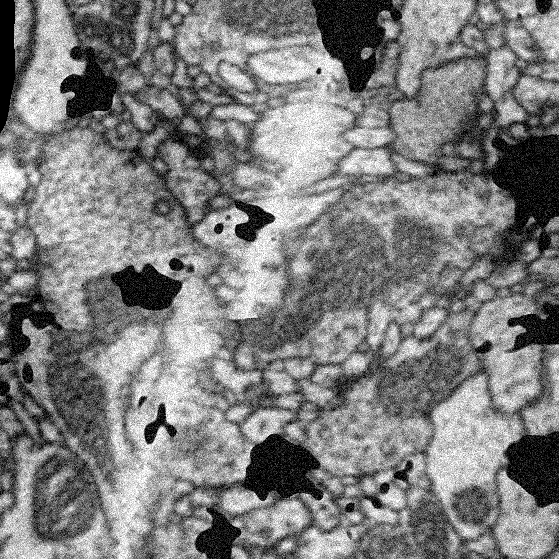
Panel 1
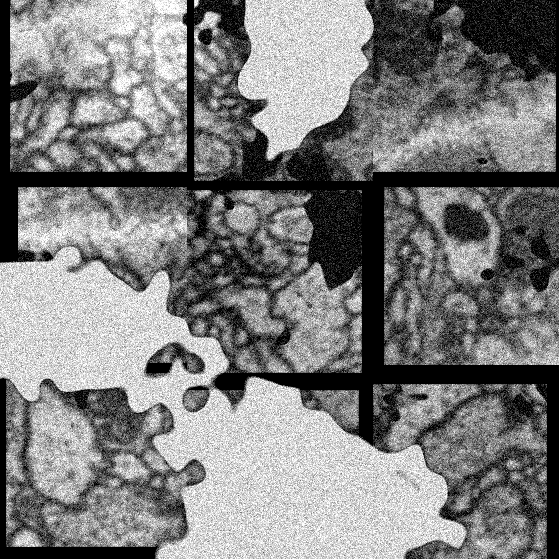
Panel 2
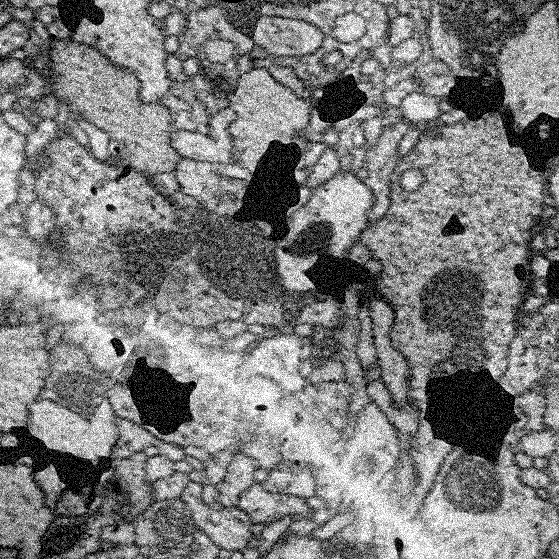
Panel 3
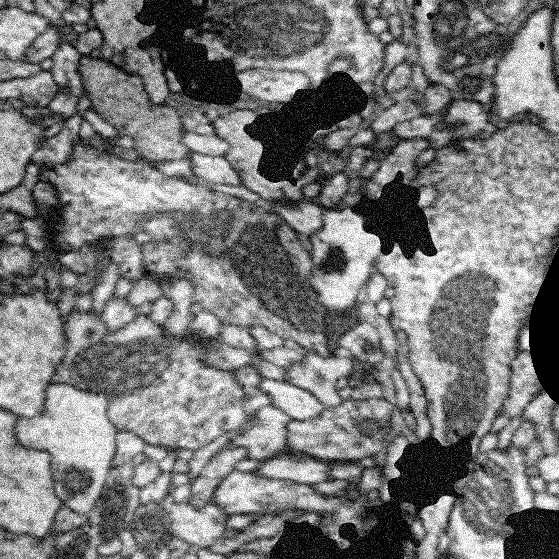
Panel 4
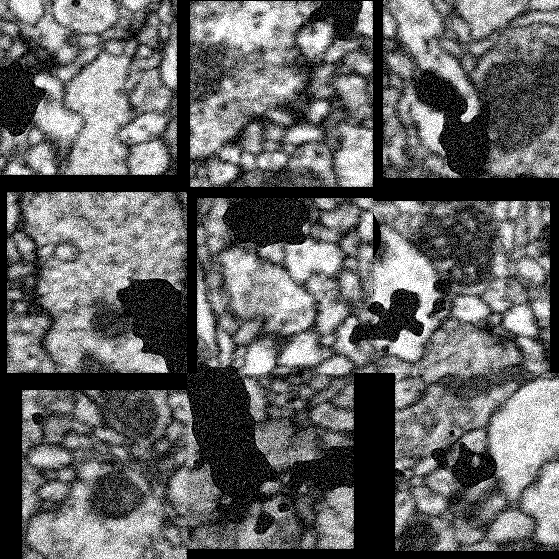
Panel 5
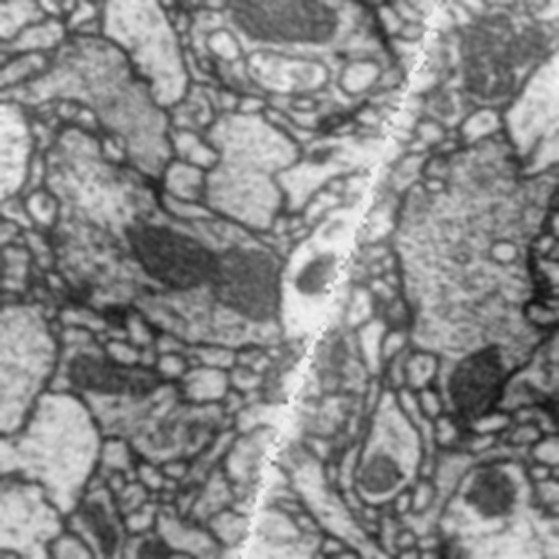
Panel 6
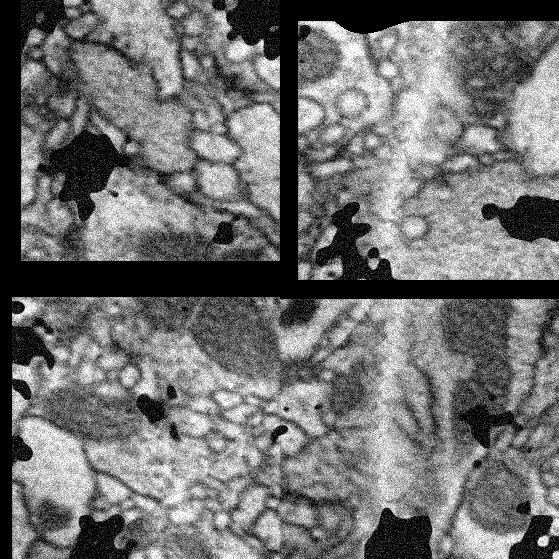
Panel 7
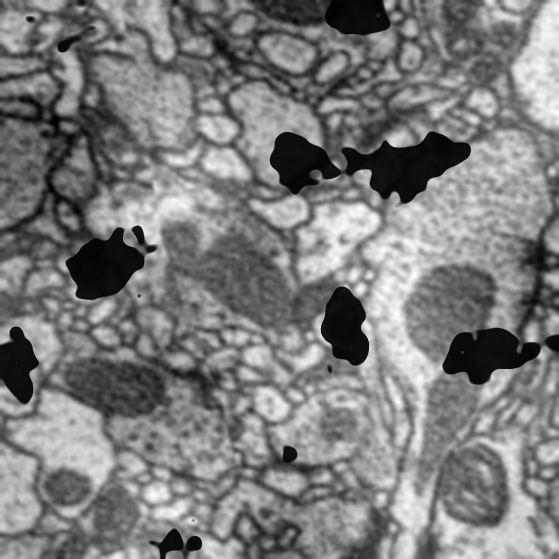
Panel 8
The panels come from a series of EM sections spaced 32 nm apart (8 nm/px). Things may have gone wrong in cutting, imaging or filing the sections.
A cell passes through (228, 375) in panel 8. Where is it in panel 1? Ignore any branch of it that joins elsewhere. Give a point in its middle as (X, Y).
(310, 413)

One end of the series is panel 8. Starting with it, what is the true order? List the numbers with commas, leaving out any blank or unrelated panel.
8, 1, 4, 7, 3, 2, 5, 6

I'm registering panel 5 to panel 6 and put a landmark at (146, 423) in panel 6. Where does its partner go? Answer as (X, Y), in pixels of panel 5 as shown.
(451, 418)

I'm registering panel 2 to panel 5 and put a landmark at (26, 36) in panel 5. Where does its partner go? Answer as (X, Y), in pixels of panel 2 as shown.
(241, 250)

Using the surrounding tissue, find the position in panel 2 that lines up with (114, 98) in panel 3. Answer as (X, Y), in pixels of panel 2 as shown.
(444, 452)

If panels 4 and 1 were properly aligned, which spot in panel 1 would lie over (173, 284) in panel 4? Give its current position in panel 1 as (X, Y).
(387, 315)

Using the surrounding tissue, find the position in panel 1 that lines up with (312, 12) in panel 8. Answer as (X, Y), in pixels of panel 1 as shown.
(255, 24)

